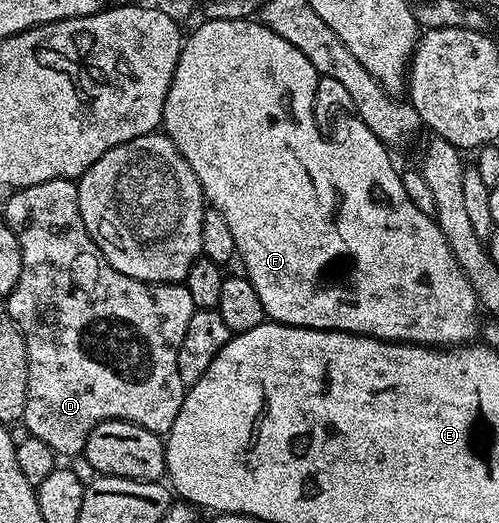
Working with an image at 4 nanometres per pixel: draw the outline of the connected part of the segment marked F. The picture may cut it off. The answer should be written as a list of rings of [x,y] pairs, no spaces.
[[[205,19],[203,23],[204,24],[198,25],[189,36],[187,33],[186,39],[181,43],[178,66],[174,70],[174,78],[170,82],[170,90],[166,94],[166,102],[164,103],[162,132],[163,135],[171,138],[174,142],[174,146],[178,146],[178,150],[182,154],[182,158],[186,158],[190,170],[194,170],[194,174],[200,183],[200,189],[204,191],[204,199],[207,207],[218,210],[218,214],[222,214],[222,218],[226,218],[226,223],[228,223],[230,231],[234,234],[234,246],[236,247],[236,255],[239,263],[244,263],[244,268],[242,268],[243,275],[247,276],[249,282],[254,286],[254,290],[258,290],[258,298],[261,300],[262,306],[264,307],[265,317],[267,317],[269,321],[277,324],[289,324],[295,328],[317,328],[318,330],[326,330],[327,332],[353,332],[356,336],[372,336],[376,340],[399,342],[401,344],[464,346],[469,342],[475,341],[477,339],[476,312],[478,313],[478,301],[474,294],[474,290],[470,286],[466,274],[458,266],[458,262],[454,258],[454,254],[450,250],[450,246],[446,242],[442,230],[436,225],[435,219],[426,214],[422,214],[422,210],[418,210],[418,206],[414,206],[414,202],[410,202],[410,194],[406,194],[406,186],[404,185],[404,177],[401,169],[398,170],[392,165],[393,153],[390,151],[388,145],[383,144],[365,124],[359,122],[353,123],[352,133],[350,133],[345,140],[328,140],[332,138],[329,138],[325,133],[320,132],[318,126],[314,122],[314,90],[316,89],[316,82],[318,79],[316,67],[312,65],[310,58],[306,54],[302,54],[302,50],[298,50],[298,46],[294,46],[290,42],[286,42],[286,38],[274,34],[274,30],[270,30],[265,24],[261,24],[259,19]]]

